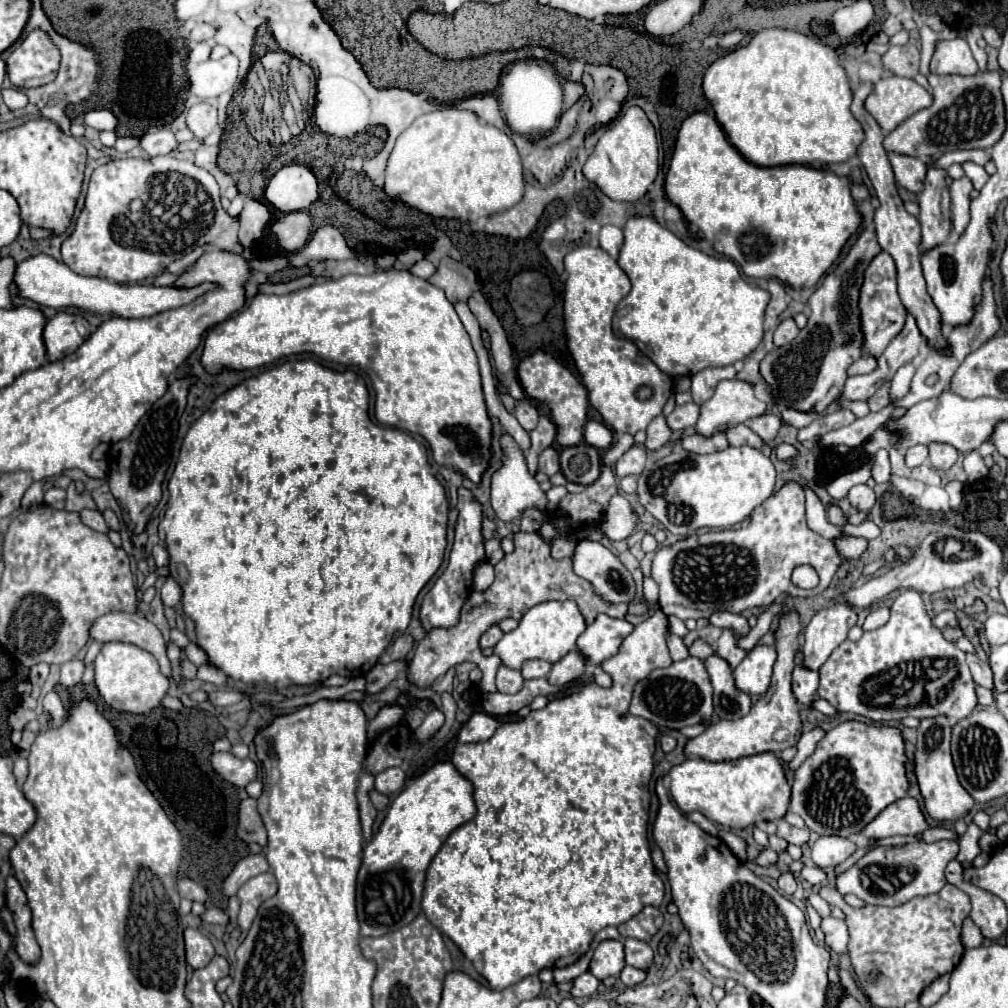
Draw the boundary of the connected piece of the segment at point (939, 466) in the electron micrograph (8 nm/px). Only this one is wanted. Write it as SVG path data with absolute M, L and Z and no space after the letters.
M928 444L928 450L930 450L930 462L936 470L948 470L958 458L958 450L948 444Z

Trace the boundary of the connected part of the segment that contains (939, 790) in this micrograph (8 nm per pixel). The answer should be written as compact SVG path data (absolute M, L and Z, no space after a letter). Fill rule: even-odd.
M946 716L926 718L920 722L918 744L914 752L914 772L918 778L920 794L924 798L924 808L930 818L944 824L966 816L974 806L974 798L958 782L952 756L950 756L950 734L952 734L952 726Z

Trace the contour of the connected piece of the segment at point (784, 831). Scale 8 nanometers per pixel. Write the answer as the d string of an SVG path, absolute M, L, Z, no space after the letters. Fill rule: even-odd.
M784 820L778 822L778 832L776 832L776 834L778 834L780 838L784 838L786 842L796 844L796 846L806 844L808 838L810 838L810 830L808 830L808 828L794 828L794 826L790 826L790 824L784 822Z

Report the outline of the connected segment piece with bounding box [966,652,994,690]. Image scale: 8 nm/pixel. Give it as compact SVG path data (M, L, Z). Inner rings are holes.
M966 654L966 662L970 666L970 672L972 672L972 678L976 684L988 688L988 690L994 690L994 684L992 684L992 670L986 662L982 662L976 654Z

